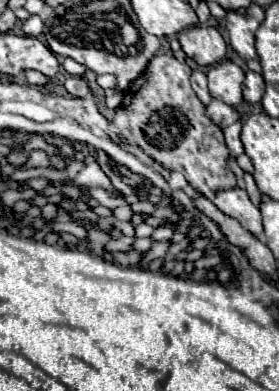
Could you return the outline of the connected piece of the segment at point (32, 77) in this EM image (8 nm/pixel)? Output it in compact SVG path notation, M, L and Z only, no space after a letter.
M26 70L24 76L30 84L36 84L36 86L48 86L52 82L48 76L44 76L42 72L36 72L36 70Z

